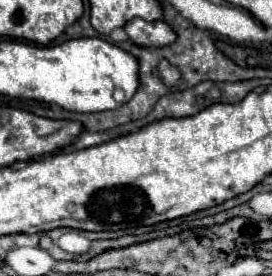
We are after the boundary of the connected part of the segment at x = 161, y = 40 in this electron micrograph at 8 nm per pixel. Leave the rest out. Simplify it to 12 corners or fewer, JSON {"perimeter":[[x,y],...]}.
{"perimeter":[[133,19],[125,27],[133,43],[165,47],[177,39],[161,21]]}

